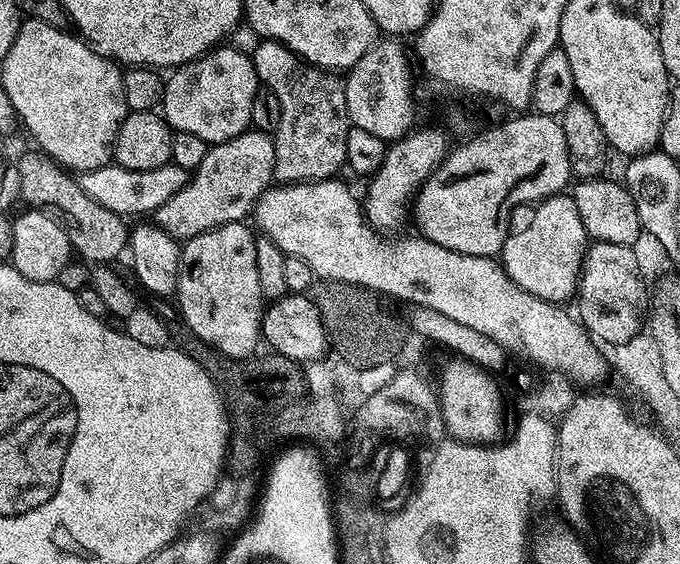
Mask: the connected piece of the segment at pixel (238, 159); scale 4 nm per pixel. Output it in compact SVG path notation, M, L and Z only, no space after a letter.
M249 130L238 134L233 140L227 140L224 144L211 145L206 158L202 158L202 166L198 166L196 171L189 175L186 186L182 186L182 190L178 190L174 198L167 200L155 212L155 223L159 224L162 230L166 230L166 234L173 236L177 242L183 242L211 228L243 221L244 215L247 212L249 215L255 209L260 196L273 183L274 174L275 142L267 132Z

